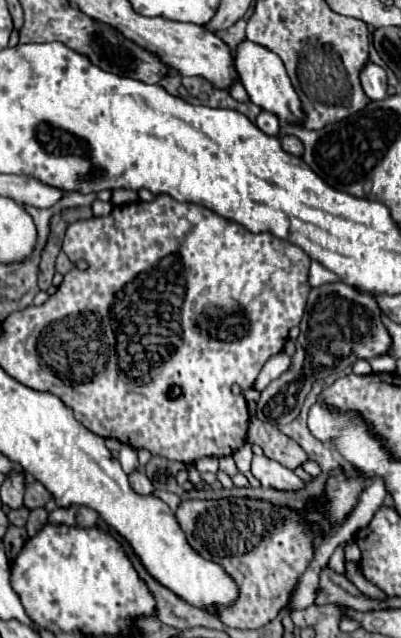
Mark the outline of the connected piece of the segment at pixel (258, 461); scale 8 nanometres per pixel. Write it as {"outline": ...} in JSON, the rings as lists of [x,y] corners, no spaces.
{"outline":[[[254,455],[252,465],[250,465],[250,473],[268,487],[276,487],[276,489],[300,489],[302,481],[284,465],[280,465],[278,461],[268,459],[266,455]]]}

